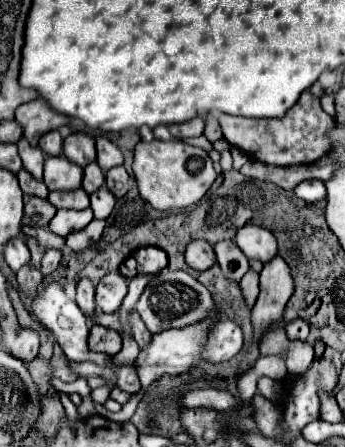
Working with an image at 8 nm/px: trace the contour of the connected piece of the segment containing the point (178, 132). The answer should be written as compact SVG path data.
M195 117L191 121L185 121L181 125L169 125L169 131L175 139L187 139L187 137L199 137L203 135L205 121L201 117Z

